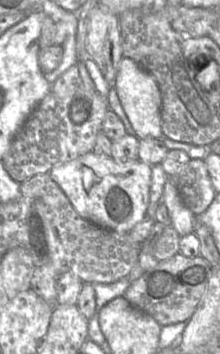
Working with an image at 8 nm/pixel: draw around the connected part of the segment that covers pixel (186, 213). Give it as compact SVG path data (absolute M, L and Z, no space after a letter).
M170 178L164 185L162 201L168 208L171 225L182 237L194 233L196 215L185 205L178 188Z

